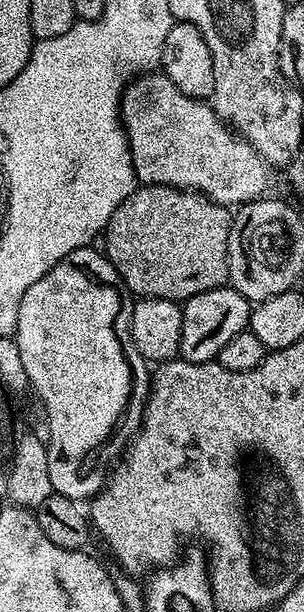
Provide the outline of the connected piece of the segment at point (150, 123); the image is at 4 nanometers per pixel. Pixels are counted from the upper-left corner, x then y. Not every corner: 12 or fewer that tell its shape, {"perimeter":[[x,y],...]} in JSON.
{"perimeter":[[162,73],[119,105],[136,180],[214,203],[272,168],[210,102]]}

